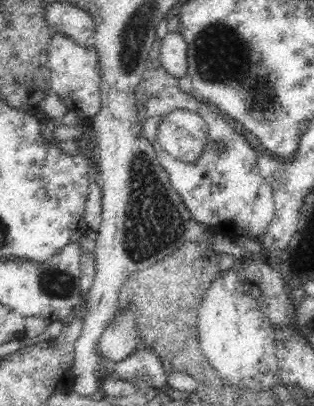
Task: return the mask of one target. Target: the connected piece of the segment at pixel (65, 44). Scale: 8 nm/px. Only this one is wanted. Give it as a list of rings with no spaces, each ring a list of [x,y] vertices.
[[[54,33],[46,67],[49,69],[50,90],[60,95],[67,109],[75,111],[80,119],[93,119],[101,107],[101,67],[96,49],[74,43],[63,33]]]

